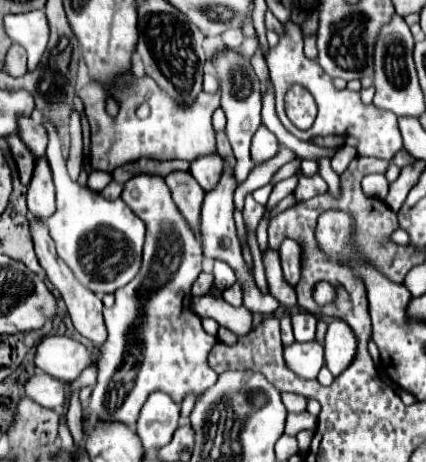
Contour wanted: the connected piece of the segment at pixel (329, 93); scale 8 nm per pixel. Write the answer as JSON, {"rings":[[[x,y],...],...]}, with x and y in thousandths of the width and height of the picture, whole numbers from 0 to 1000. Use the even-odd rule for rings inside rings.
{"rings":[[[690,48],[667,52],[671,56],[671,78],[657,78],[657,95],[648,104],[634,104],[629,113],[629,152],[634,169],[648,195],[648,247],[667,277],[690,290],[700,303],[728,303],[732,294],[770,294],[770,290],[793,290],[793,294],[836,294],[845,303],[840,312],[840,333],[850,338],[883,338],[883,342],[906,342],[920,346],[925,333],[944,320],[944,294],[934,281],[930,251],[915,242],[897,242],[873,225],[850,225],[840,199],[822,195],[789,195],[779,182],[779,169],[746,143],[746,134],[728,130],[709,113],[709,69]],[[704,182],[718,190],[742,225],[746,225],[746,251],[742,264],[728,281],[700,281],[676,251],[667,247],[667,225],[662,225],[662,199],[671,199],[681,186]]]}

